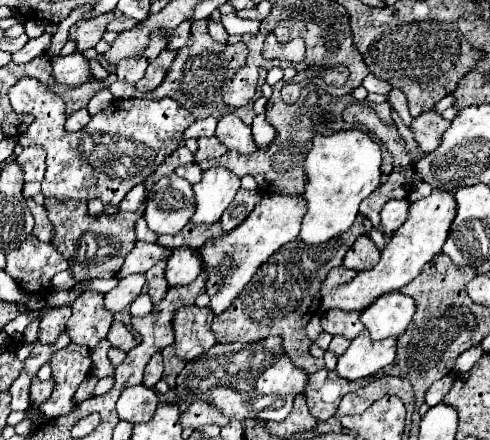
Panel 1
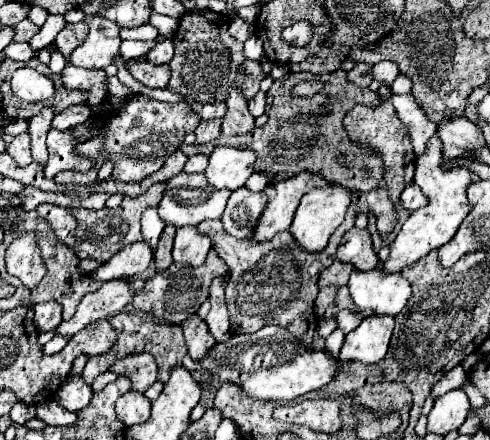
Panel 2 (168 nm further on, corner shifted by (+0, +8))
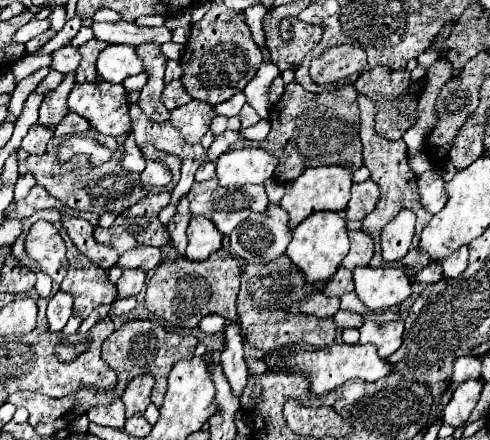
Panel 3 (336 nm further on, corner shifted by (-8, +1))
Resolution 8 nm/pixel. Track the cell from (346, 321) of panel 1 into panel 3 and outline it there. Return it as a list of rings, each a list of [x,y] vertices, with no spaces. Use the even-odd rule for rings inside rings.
[[[346,293],[340,297],[340,309],[342,311],[352,311],[352,313],[360,313],[360,315],[366,315],[368,309],[360,303],[360,299],[354,295],[354,293]]]

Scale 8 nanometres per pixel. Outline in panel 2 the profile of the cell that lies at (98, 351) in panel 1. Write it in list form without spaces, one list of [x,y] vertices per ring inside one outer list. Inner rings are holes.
[[[132,354],[116,360],[110,368],[118,376],[132,380],[132,392],[146,392],[156,382],[156,362],[150,354]]]

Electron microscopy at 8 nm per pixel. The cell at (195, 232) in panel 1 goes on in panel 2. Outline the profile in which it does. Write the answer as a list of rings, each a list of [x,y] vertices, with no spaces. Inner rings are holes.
[[[374,188],[370,192],[354,190],[352,204],[348,206],[344,222],[340,224],[340,228],[336,228],[328,246],[318,254],[310,254],[302,250],[288,230],[278,232],[276,236],[272,236],[272,240],[264,240],[264,242],[256,242],[256,240],[238,242],[236,238],[226,234],[220,220],[206,220],[204,224],[198,224],[198,230],[212,238],[214,250],[230,268],[230,274],[226,280],[226,304],[228,304],[230,324],[232,324],[230,332],[252,334],[268,324],[276,324],[292,332],[298,340],[310,344],[314,330],[318,328],[318,318],[314,314],[314,300],[318,296],[316,280],[320,272],[326,270],[336,258],[336,248],[342,236],[354,226],[354,218],[358,212],[374,212],[377,218],[377,229],[382,236],[390,234],[398,222],[398,214],[392,204],[392,198],[388,196],[388,190]]]

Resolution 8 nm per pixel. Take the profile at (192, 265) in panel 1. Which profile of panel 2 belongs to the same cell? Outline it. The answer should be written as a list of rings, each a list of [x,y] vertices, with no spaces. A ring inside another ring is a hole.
[[[184,226],[184,228],[178,228],[176,232],[172,256],[174,256],[174,262],[190,264],[196,268],[204,264],[210,248],[212,248],[210,236],[200,234],[196,226]]]

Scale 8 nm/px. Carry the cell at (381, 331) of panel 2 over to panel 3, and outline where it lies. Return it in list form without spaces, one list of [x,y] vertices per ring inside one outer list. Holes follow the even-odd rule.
[[[366,321],[360,327],[360,343],[374,345],[378,349],[378,355],[382,359],[386,359],[400,347],[402,333],[404,333],[402,321],[390,321],[384,325],[378,325],[374,321]]]

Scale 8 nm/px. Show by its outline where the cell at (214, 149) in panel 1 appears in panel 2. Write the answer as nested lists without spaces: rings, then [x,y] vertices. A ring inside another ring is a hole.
[[[216,118],[216,120],[202,120],[198,124],[198,128],[196,128],[198,142],[204,144],[204,142],[210,142],[210,140],[218,138],[220,136],[220,124],[222,124],[220,118]]]

